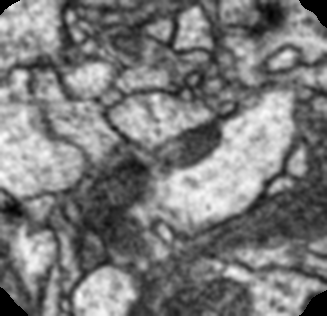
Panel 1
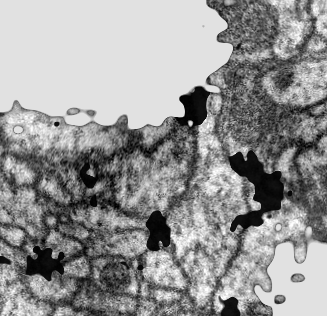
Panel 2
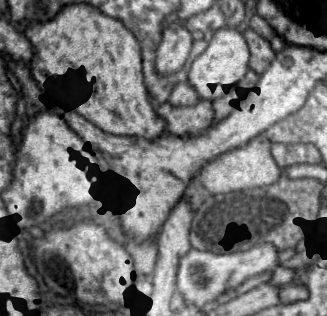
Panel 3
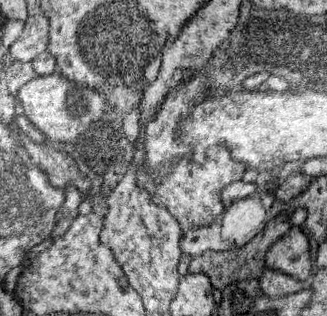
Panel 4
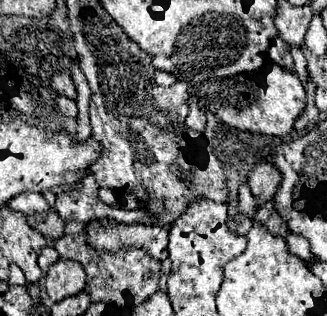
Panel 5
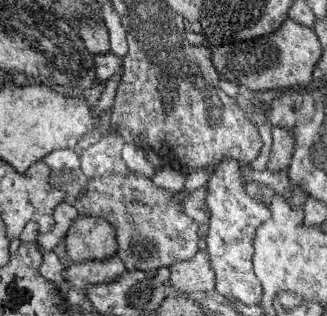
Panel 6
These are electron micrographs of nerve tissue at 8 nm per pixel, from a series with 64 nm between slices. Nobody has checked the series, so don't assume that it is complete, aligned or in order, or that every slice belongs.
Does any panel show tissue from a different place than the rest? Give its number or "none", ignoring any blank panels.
3

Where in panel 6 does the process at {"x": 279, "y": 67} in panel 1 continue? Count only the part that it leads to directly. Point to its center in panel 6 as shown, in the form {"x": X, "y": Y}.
{"x": 58, "y": 160}

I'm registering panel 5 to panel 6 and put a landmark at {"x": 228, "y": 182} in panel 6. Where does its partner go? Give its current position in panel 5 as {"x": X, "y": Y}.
{"x": 203, "y": 220}

